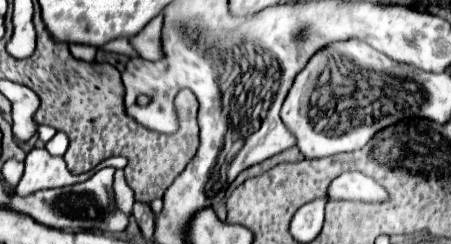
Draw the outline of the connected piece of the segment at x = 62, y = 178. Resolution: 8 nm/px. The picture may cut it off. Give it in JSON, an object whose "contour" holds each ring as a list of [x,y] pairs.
{"contour":[[[32,148],[26,154],[24,160],[24,174],[16,186],[16,192],[20,196],[32,194],[36,190],[46,190],[46,188],[62,188],[62,186],[70,186],[76,182],[84,182],[88,176],[96,173],[105,167],[114,167],[123,169],[126,164],[124,157],[111,157],[96,166],[90,172],[84,172],[80,176],[74,176],[72,172],[68,172],[64,158],[60,156],[50,156],[46,148]]]}

